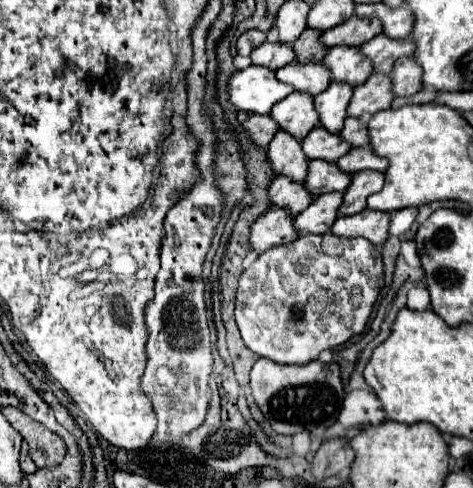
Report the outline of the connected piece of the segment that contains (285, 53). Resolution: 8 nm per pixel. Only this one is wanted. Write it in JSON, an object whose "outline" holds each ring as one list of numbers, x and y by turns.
{"outline":[[263,43,251,53,253,65,263,65,273,71,289,65,293,61,293,47,285,43]]}

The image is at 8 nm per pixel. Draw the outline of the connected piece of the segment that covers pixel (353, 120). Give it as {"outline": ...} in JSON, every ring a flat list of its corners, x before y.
{"outline":[[347,117,345,127,341,131,341,137,349,141,353,147,367,145,369,143,369,133,367,133,367,123,361,117]]}

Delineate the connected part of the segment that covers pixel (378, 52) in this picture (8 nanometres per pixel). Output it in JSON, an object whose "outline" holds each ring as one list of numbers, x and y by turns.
{"outline":[[381,33,373,37,373,41,367,41,365,45,361,45,361,53,373,59,375,73,389,75,393,71,397,57,413,55,413,41,411,39,391,39]]}

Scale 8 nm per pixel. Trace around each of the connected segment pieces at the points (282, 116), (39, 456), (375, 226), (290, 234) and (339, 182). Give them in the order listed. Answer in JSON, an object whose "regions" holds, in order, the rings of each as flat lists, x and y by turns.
{"regions":[[[297,91,279,101,273,107,271,117,281,125,283,131,297,139,303,139,319,123,317,111,313,109,313,95]],[[3,407,3,415,29,443,29,453,37,467,53,467,63,461,67,449,53,431,45,429,45,425,33,421,29,415,15,407]],[[365,209,357,215,339,217,331,233,339,237,365,237,375,245,383,245,389,237,389,223,391,213,377,213,373,209]],[[271,209,263,213,251,227,251,249,263,253,273,245,285,245,299,237,297,229,293,229,293,215,285,213,285,209]],[[311,161,309,175,305,179,305,187,313,195,323,195,331,191,345,191,349,187,349,175,341,173,337,165,329,165,327,161]]]}

